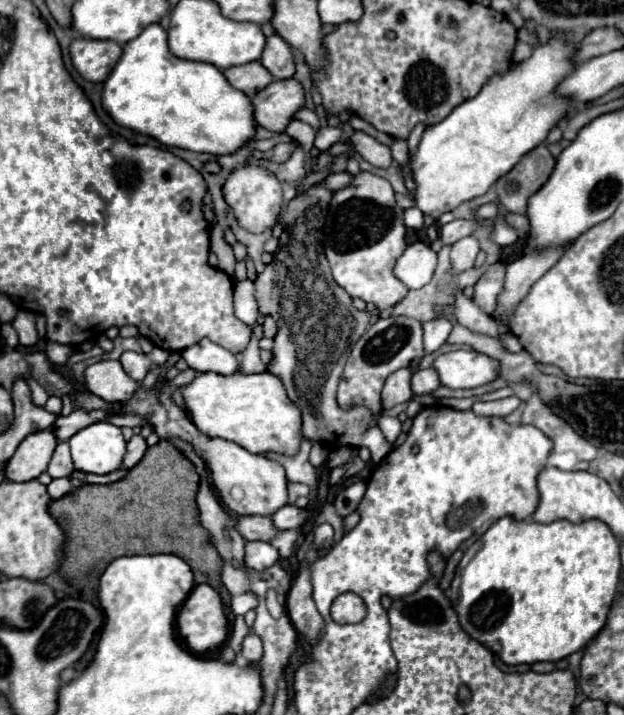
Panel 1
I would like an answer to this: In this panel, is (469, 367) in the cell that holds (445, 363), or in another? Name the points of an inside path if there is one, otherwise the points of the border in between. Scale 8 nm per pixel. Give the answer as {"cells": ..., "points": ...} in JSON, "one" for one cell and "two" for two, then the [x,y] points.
{"cells":"one","points":[[457,373]]}

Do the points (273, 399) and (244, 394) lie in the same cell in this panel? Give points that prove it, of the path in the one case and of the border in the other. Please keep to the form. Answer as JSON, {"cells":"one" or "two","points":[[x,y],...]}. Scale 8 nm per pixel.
{"cells":"one","points":[[258,392]]}

